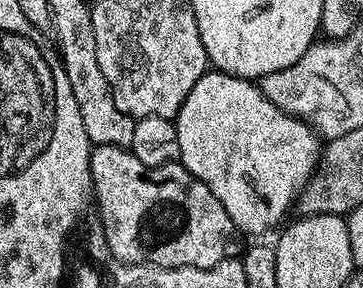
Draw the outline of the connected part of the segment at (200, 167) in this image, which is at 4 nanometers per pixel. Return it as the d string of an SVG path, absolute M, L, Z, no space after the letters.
M205 71L198 85L190 89L190 97L186 97L174 122L178 133L179 163L206 184L218 201L222 201L222 209L230 213L230 221L234 221L238 230L256 235L252 237L263 236L260 234L271 227L279 228L289 218L288 210L291 207L293 210L304 186L320 166L321 136L301 119L278 109L278 105L266 98L253 80L228 75L225 71Z

